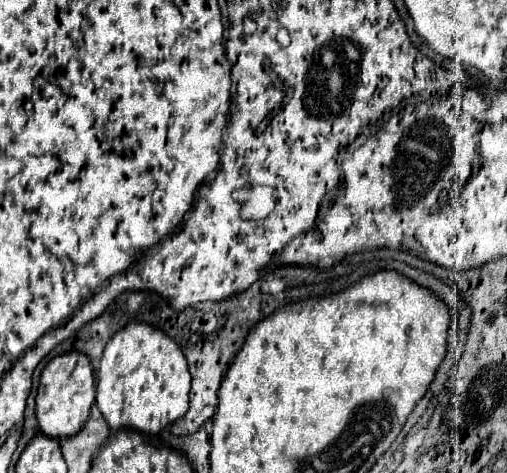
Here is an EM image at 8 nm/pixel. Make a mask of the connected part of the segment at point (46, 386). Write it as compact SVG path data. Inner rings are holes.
M67 352L53 358L41 374L41 384L37 392L35 416L41 434L55 440L77 434L85 426L93 402L95 402L95 374L91 360L81 352Z

